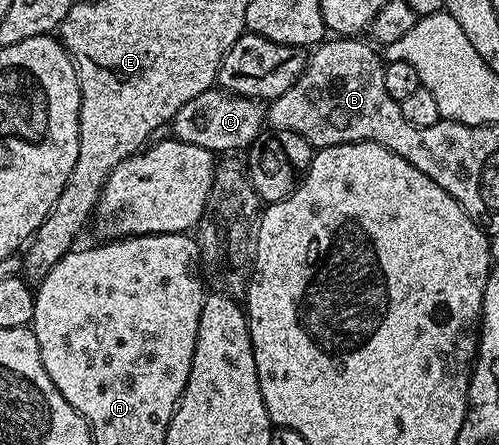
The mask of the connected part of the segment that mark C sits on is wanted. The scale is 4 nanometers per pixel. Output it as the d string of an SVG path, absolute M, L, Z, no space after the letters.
M210 89L199 93L199 97L191 97L191 101L187 101L181 106L179 113L175 113L171 121L171 135L187 145L199 145L214 153L233 153L236 147L245 147L253 142L256 144L257 134L266 123L267 107L262 100L231 95L228 91L220 89Z

